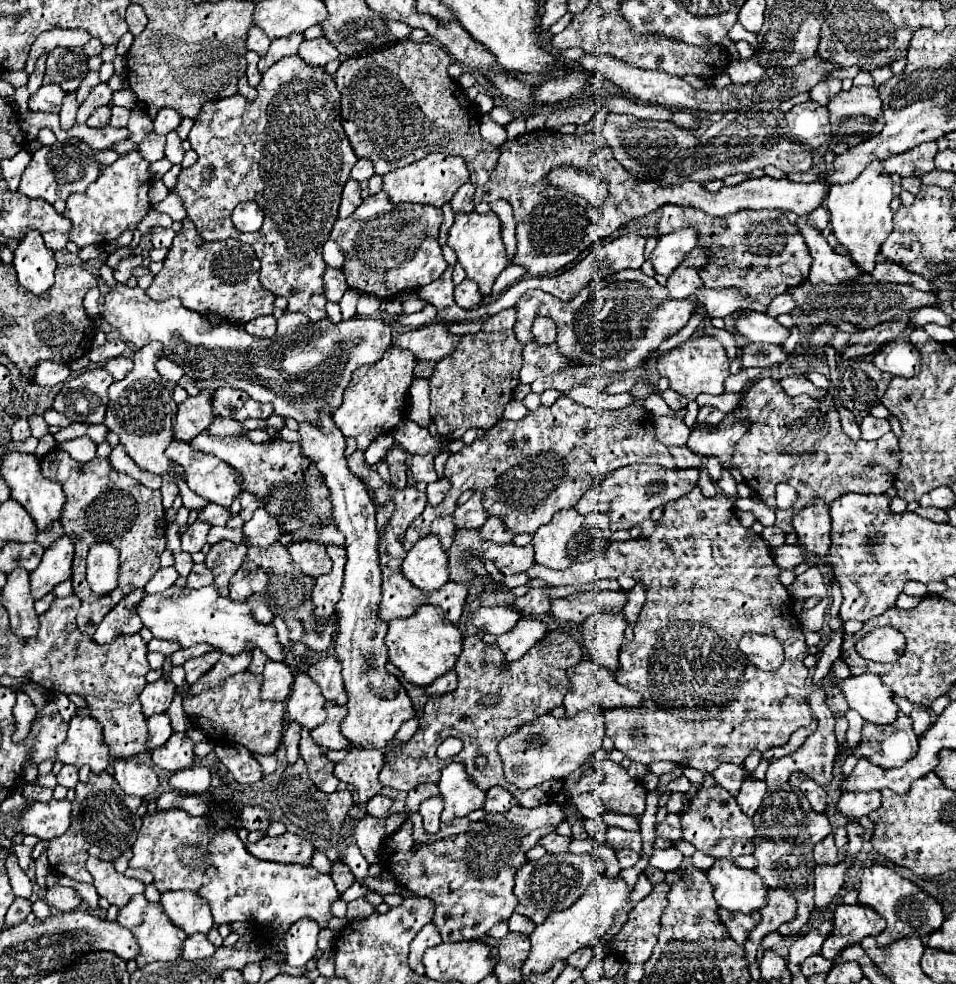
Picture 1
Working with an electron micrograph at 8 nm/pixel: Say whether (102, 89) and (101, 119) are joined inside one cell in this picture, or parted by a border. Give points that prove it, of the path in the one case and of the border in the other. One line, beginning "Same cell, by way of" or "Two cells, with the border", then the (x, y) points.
Two cells, with the border (86, 124), (88, 118), (91, 118), (92, 114), (100, 106), (111, 106)

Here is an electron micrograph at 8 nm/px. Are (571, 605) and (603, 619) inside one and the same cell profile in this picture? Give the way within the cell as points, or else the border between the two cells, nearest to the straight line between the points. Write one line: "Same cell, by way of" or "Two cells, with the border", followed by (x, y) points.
Two cells, with the border (582, 625), (584, 624), (584, 622), (586, 622), (588, 618), (590, 618), (592, 614), (598, 612), (598, 610), (612, 609), (618, 611), (622, 609)

